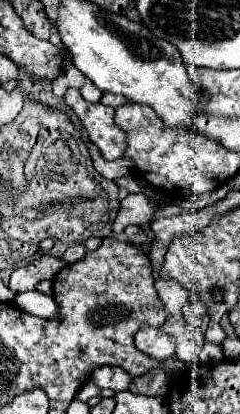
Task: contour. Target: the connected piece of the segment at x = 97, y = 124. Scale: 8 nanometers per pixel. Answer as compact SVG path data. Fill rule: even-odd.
M68 88L64 102L80 118L90 140L102 150L106 160L116 160L126 152L124 132L114 124L114 108L104 106L102 102L86 102L78 88Z

